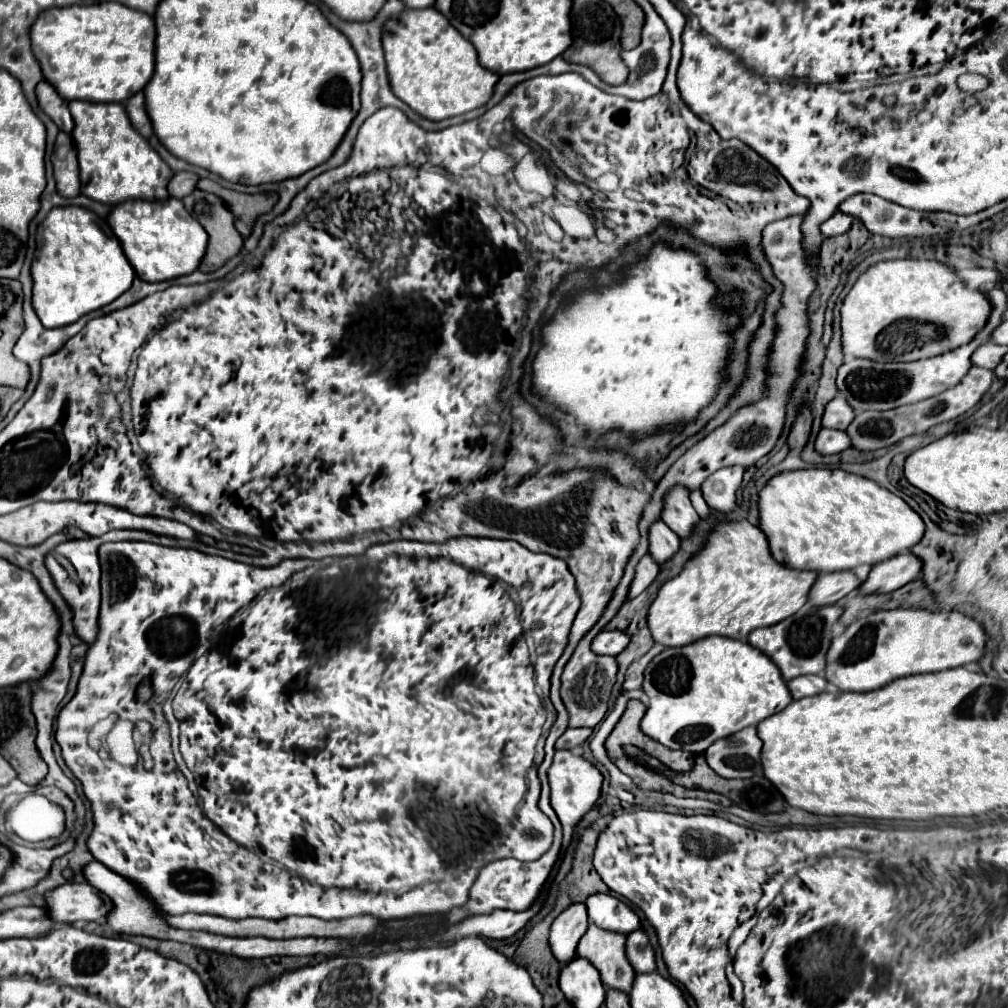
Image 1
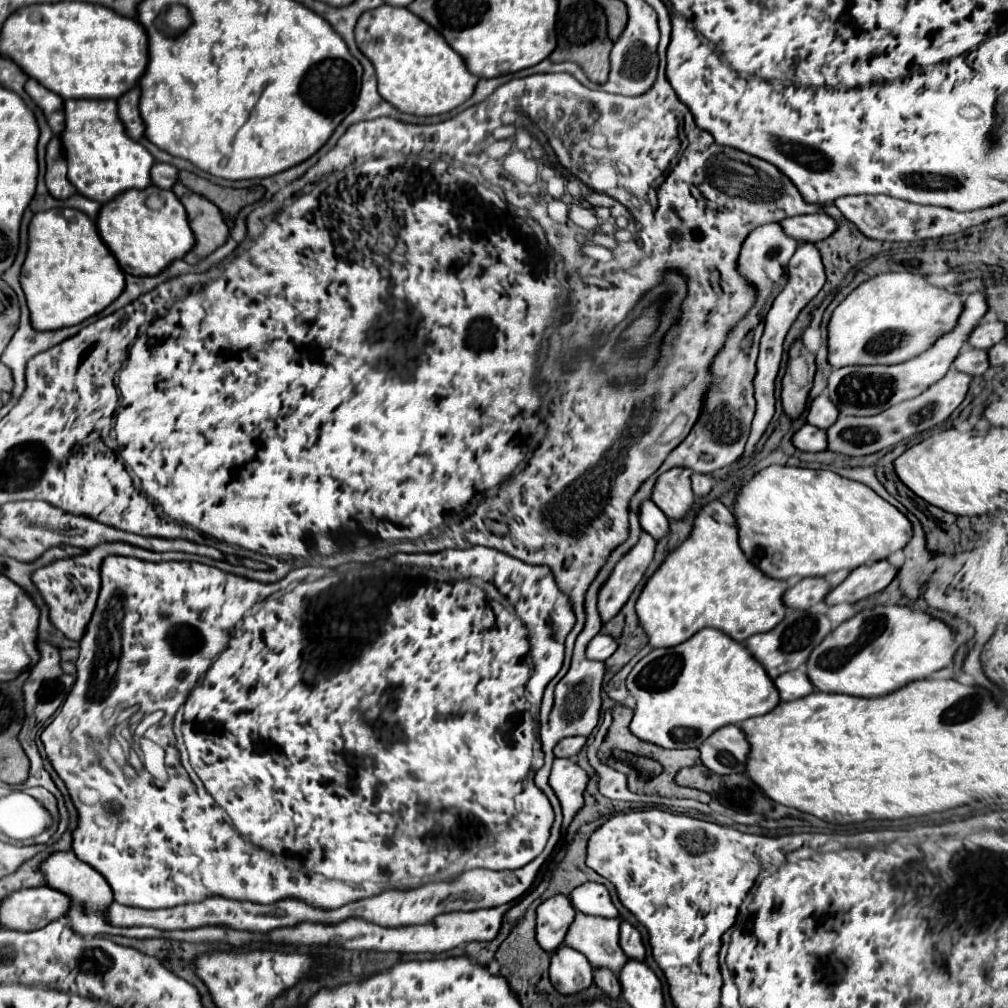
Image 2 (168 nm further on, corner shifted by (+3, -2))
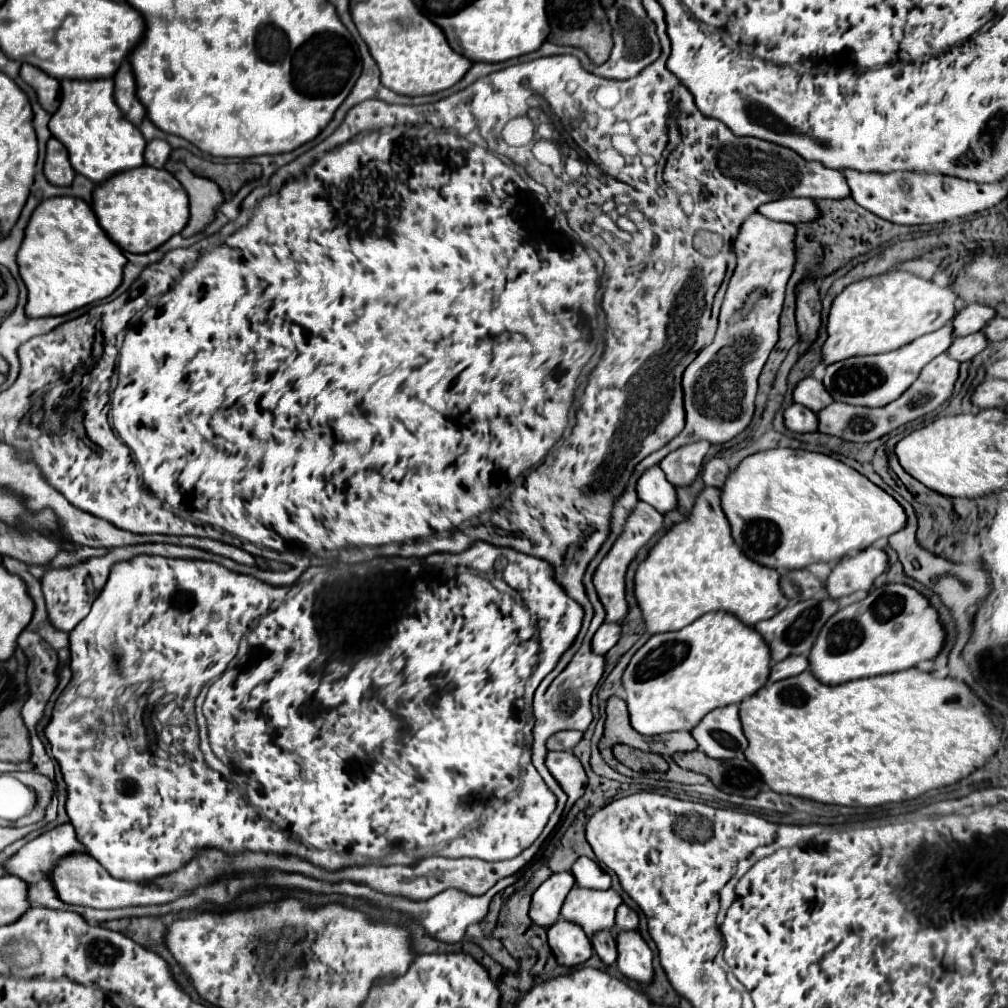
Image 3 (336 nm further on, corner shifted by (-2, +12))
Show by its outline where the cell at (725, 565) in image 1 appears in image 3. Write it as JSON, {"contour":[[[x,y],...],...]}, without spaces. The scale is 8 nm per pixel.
{"contour":[[[704,487],[704,491],[698,495],[694,511],[690,517],[678,525],[674,525],[650,551],[646,561],[640,563],[636,577],[634,577],[634,593],[638,599],[638,605],[644,613],[646,629],[650,635],[666,633],[666,631],[678,631],[692,621],[696,621],[700,615],[710,611],[726,611],[736,615],[744,625],[754,627],[758,621],[770,619],[774,613],[782,611],[788,605],[786,595],[780,591],[780,573],[770,567],[762,567],[754,561],[750,561],[734,543],[730,523],[720,507],[720,489],[716,487]]]}

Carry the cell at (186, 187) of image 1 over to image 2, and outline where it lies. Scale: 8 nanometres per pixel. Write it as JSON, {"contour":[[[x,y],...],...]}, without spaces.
{"contour":[[[155,163],[151,167],[151,181],[159,189],[171,189],[177,183],[177,169],[169,163]]]}

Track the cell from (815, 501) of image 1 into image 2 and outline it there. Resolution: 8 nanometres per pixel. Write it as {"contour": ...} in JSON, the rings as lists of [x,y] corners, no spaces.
{"contour":[[[787,465],[765,467],[757,471],[753,479],[739,489],[737,499],[733,503],[733,515],[737,517],[741,551],[767,577],[783,581],[791,577],[822,577],[831,587],[839,585],[851,573],[853,567],[877,563],[889,553],[903,549],[913,535],[909,519],[891,503],[881,499],[873,489],[825,469],[815,471]]]}

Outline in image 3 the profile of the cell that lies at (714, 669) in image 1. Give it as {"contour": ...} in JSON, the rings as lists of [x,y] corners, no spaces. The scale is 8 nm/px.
{"contour":[[[714,611],[702,615],[680,631],[652,635],[634,653],[630,665],[626,667],[622,683],[626,689],[632,727],[642,735],[660,735],[670,731],[692,731],[710,711],[726,707],[730,703],[742,703],[746,697],[752,697],[758,689],[762,689],[762,685],[766,685],[768,675],[770,649],[762,641],[762,637],[758,637],[758,631],[744,625],[730,613]]]}

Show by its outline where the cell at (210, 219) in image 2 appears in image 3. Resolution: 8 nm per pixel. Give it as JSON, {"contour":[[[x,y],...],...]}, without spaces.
{"contour":[[[168,161],[166,169],[178,177],[190,199],[190,221],[182,231],[182,237],[192,237],[204,231],[216,217],[216,209],[224,203],[218,185],[210,179],[194,175],[184,163]]]}

